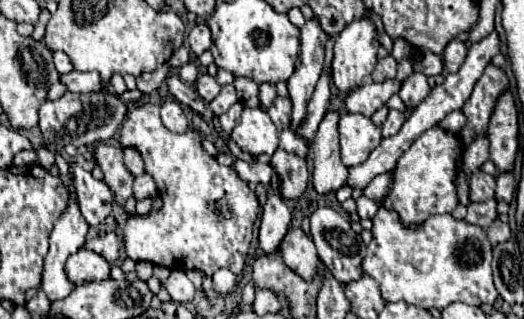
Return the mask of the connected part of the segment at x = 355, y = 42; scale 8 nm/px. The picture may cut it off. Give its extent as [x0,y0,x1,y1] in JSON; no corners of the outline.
[332,20,378,94]

